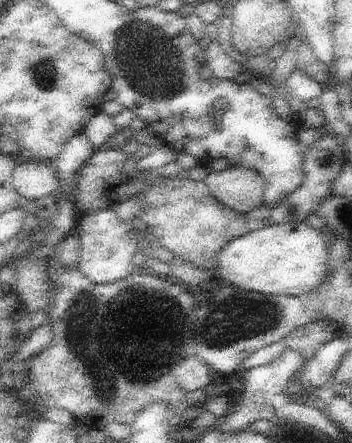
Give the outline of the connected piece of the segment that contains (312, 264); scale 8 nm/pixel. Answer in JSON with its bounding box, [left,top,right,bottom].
[211,223,331,297]

